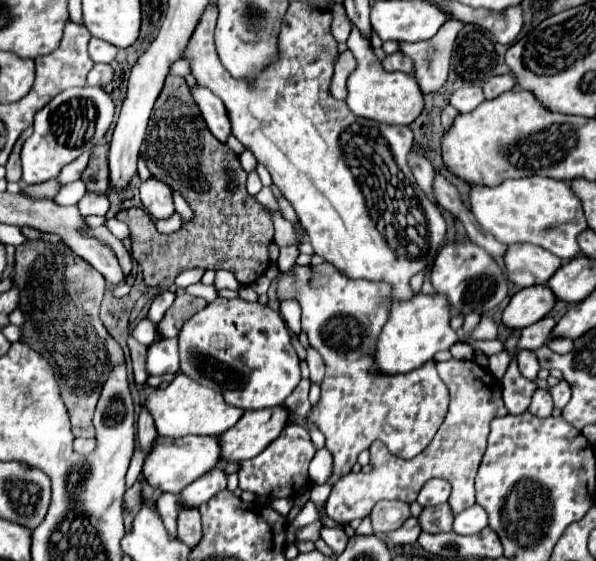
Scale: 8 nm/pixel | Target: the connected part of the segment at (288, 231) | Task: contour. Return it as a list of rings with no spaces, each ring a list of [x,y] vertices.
[[[268,209],[268,213],[274,217],[274,227],[276,227],[274,243],[280,245],[280,247],[282,247],[282,245],[292,245],[292,243],[298,239],[294,227],[292,227],[280,213],[274,213],[274,211],[270,211],[270,209]]]

